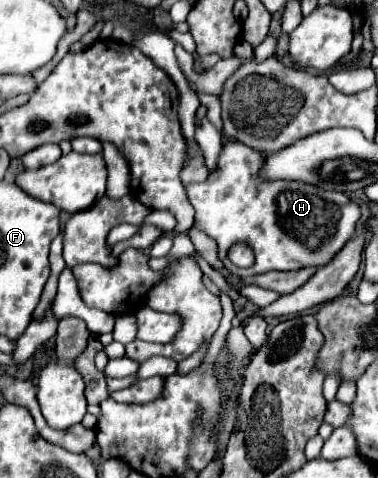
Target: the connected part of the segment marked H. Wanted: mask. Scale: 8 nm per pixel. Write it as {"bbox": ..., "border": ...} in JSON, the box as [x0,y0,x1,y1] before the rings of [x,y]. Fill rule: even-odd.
{"bbox":[185,140,359,278],"border":[[[237,140],[225,142],[221,148],[221,154],[219,154],[219,160],[217,160],[217,170],[209,172],[207,180],[185,186],[187,198],[195,208],[193,228],[209,234],[217,242],[219,260],[231,274],[235,274],[239,278],[257,276],[257,274],[263,274],[269,270],[299,270],[305,266],[325,266],[345,246],[345,242],[351,240],[353,226],[359,220],[359,206],[355,202],[351,202],[343,192],[321,190],[319,186],[305,184],[305,182],[263,180],[259,172],[263,168],[265,158],[267,158],[265,152],[253,150],[251,146],[245,146]],[[235,242],[245,242],[253,248],[255,264],[251,268],[237,268],[235,264],[229,262],[227,250]]]}

